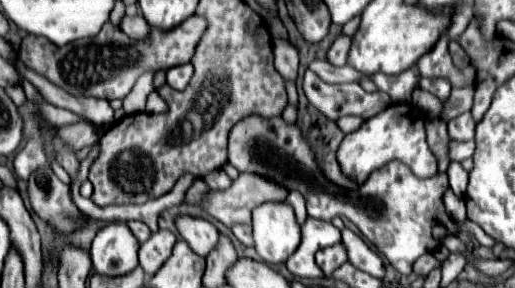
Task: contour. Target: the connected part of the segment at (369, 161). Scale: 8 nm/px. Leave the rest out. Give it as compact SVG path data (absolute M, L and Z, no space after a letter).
M391 104L377 116L365 120L361 128L343 138L337 150L337 160L343 174L355 178L357 184L365 182L373 170L385 166L391 160L405 162L419 178L427 178L437 172L437 160L425 140L425 114L413 104Z

